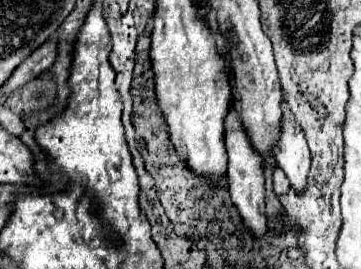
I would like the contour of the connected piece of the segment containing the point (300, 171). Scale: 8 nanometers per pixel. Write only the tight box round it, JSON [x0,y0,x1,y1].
[274,112,310,194]

